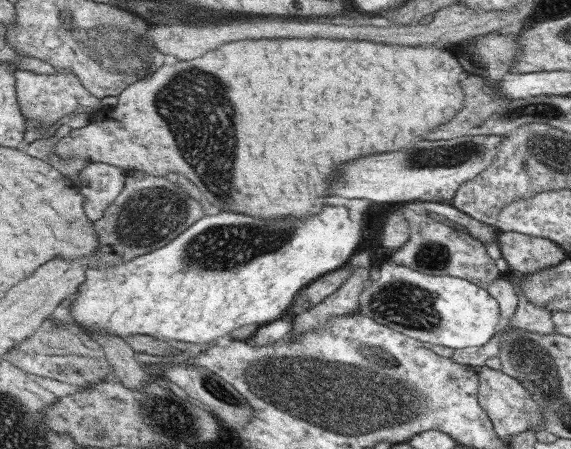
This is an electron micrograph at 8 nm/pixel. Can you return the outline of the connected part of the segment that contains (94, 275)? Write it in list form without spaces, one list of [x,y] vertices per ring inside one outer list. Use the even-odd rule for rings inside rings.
[[[326,205],[320,215],[308,215],[304,219],[258,219],[244,213],[220,211],[218,215],[208,215],[194,223],[164,249],[140,255],[122,265],[90,267],[88,281],[80,287],[74,299],[74,313],[70,313],[70,319],[88,329],[88,333],[104,331],[116,337],[162,335],[176,345],[210,343],[212,339],[216,341],[216,337],[230,335],[244,325],[258,323],[262,327],[270,325],[274,319],[288,317],[288,309],[294,305],[296,297],[320,275],[346,263],[360,237],[362,229],[352,221],[346,207]]]

